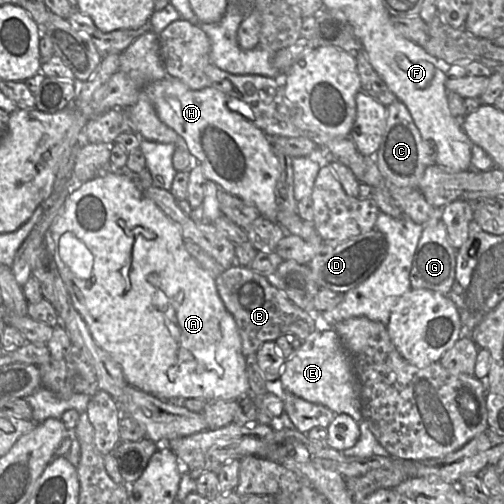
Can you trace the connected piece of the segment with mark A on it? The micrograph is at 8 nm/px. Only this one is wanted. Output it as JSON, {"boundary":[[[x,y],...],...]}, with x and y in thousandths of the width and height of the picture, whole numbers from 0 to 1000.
{"boundary":[[[208,337],[147,375],[133,389],[125,415],[99,450],[107,476],[107,516],[115,542],[139,585],[151,617],[169,637],[187,677],[238,726],[256,764],[329,796],[375,790],[472,794],[494,778],[488,710],[480,702],[480,675],[460,623],[438,595],[427,552],[379,508],[367,492],[357,452],[290,391],[248,343]]]}

